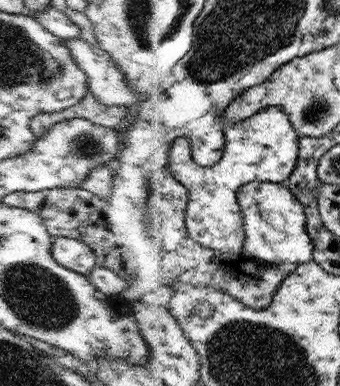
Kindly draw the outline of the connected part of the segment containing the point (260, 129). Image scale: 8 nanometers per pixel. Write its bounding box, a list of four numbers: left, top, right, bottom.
[171,106,301,254]

